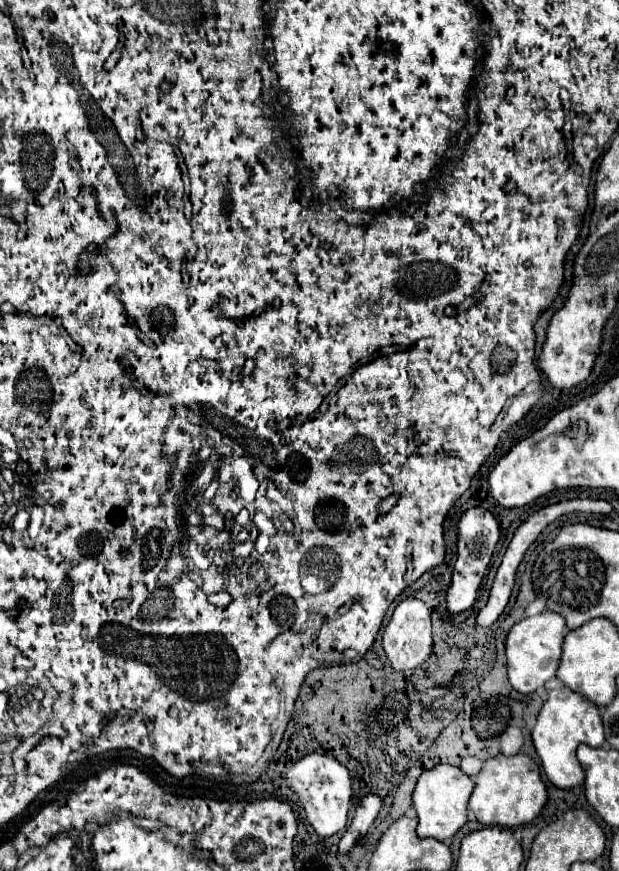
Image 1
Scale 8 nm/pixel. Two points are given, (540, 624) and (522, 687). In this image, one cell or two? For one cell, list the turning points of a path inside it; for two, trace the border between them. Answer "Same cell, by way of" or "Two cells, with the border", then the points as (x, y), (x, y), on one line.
Same cell, by way of (529, 637), (538, 660), (520, 685)

